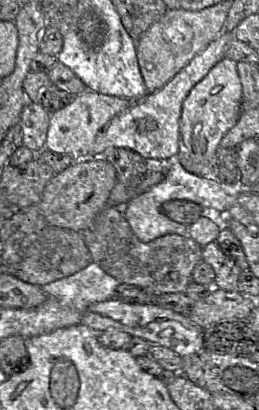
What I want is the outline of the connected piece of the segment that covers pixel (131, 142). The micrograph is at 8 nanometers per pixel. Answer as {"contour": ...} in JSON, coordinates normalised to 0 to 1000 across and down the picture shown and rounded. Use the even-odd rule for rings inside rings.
{"contour":[[[861,76],[622,217],[529,241],[502,263],[444,283],[378,324],[355,359],[355,380],[394,380],[436,359],[479,359],[537,373],[560,388],[683,383],[695,368],[691,298],[707,244],[734,220],[865,141],[869,115],[896,93],[900,78]]]}

